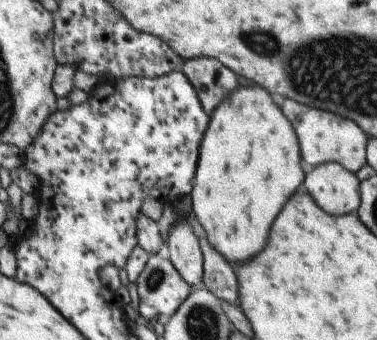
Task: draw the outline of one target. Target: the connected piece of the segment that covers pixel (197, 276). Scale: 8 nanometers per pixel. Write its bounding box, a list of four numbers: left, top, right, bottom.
[166,218,205,284]

